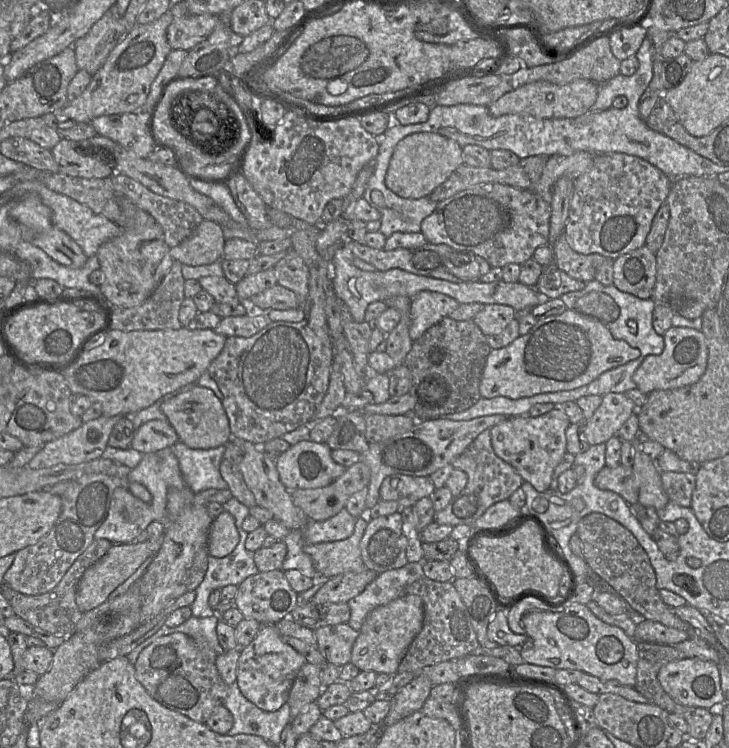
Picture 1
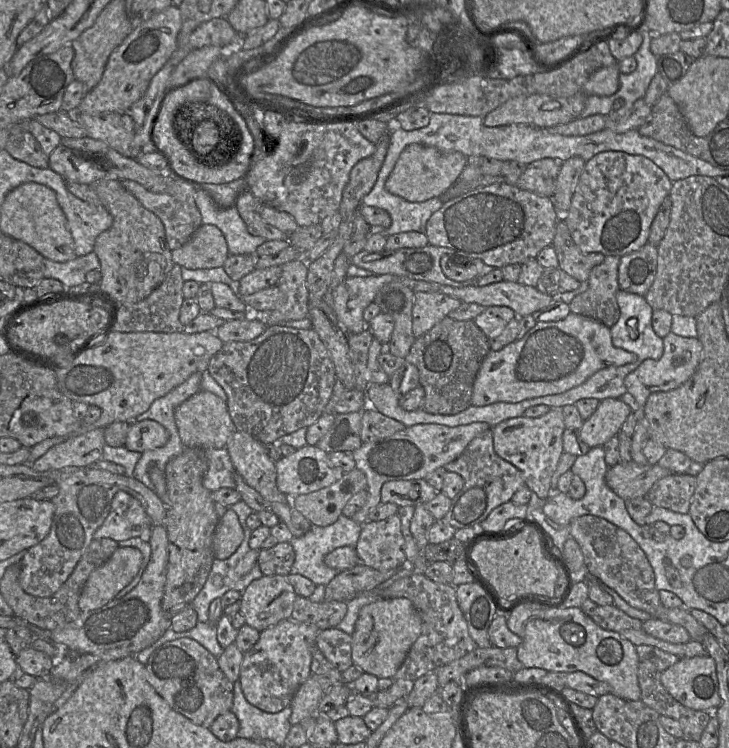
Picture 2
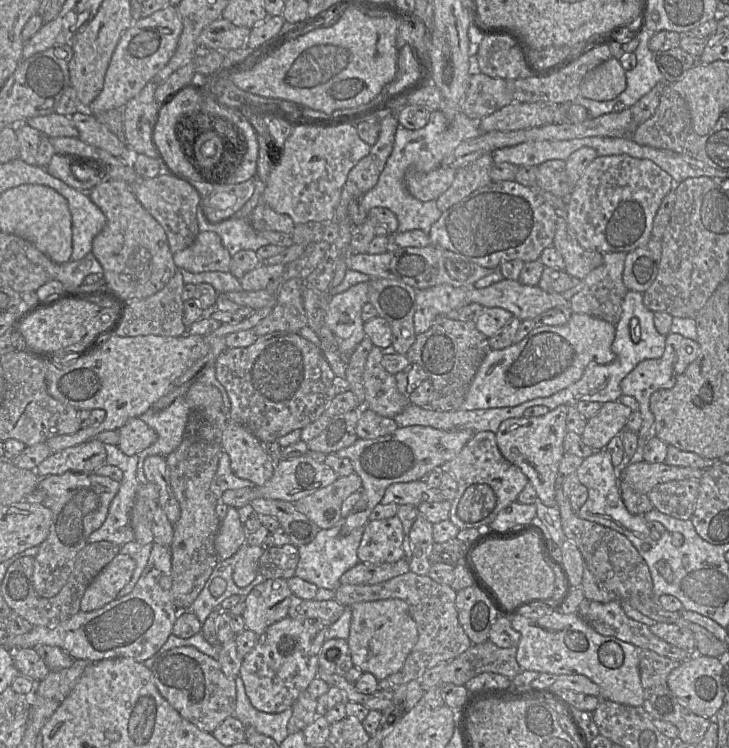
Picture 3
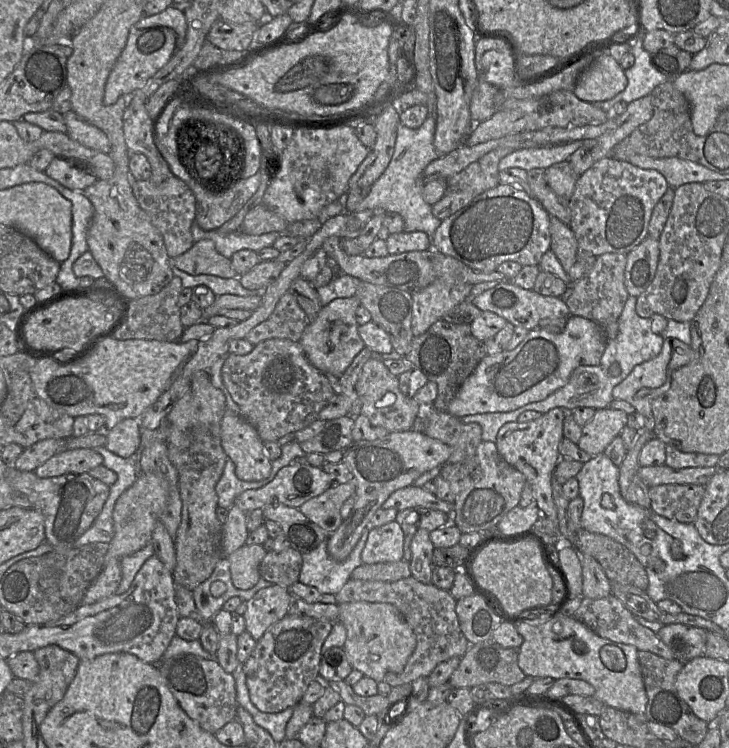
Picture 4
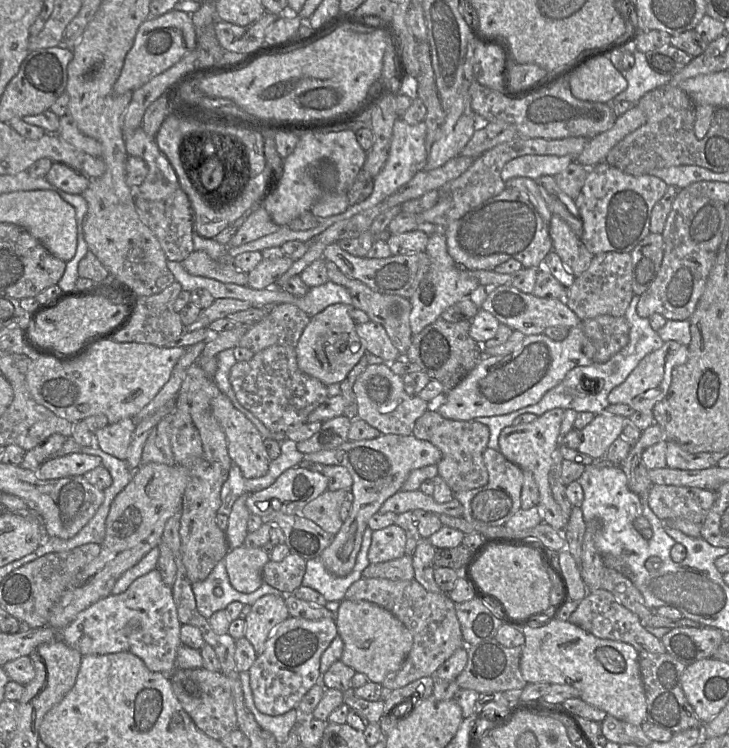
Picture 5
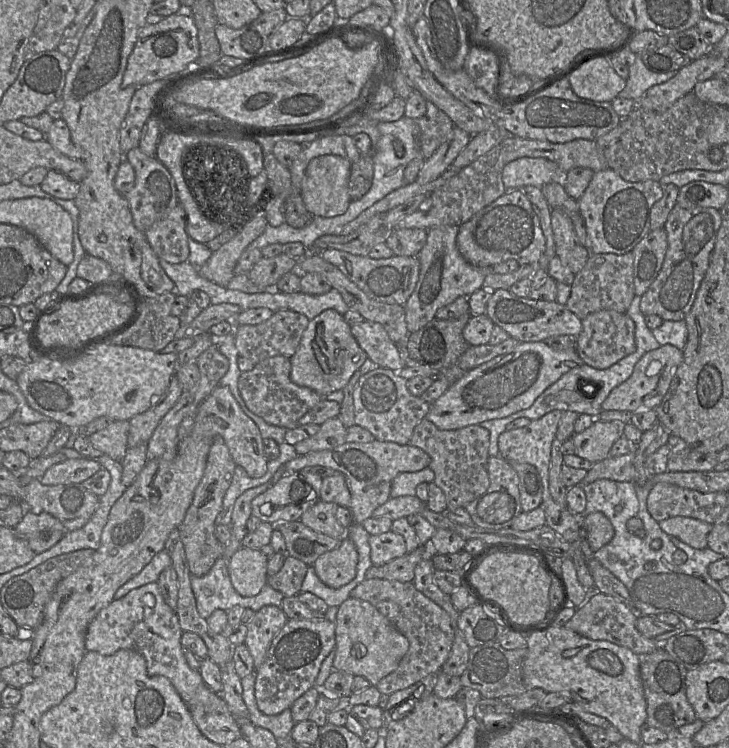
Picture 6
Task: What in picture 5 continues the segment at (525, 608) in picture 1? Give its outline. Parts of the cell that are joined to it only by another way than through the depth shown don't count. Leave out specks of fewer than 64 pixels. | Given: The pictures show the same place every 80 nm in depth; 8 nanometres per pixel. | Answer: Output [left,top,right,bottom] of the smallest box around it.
[520,619,646,726]

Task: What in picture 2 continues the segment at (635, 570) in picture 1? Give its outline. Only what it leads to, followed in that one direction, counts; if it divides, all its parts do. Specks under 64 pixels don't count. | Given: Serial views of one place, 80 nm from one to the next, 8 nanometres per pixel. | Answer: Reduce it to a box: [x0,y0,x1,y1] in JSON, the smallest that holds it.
[569,515,664,617]

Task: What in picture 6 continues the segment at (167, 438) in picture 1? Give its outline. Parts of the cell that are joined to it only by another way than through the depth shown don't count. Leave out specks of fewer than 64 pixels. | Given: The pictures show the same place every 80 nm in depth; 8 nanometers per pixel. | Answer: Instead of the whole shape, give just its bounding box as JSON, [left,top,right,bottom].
[89,421,129,462]

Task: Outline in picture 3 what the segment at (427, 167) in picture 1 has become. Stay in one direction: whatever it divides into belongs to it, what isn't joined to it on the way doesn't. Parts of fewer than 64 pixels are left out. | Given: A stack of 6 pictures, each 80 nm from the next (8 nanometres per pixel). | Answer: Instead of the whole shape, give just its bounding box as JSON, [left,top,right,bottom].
[405,166,457,202]

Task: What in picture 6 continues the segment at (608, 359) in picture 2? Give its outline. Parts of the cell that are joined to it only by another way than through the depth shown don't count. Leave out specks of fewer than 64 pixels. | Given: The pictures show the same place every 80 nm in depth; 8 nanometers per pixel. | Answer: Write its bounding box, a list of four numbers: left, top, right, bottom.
[426,341,583,430]

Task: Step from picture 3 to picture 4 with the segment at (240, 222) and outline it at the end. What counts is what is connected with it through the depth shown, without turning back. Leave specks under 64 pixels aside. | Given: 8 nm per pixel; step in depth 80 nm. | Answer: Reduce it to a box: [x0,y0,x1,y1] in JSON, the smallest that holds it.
[192,217,290,259]

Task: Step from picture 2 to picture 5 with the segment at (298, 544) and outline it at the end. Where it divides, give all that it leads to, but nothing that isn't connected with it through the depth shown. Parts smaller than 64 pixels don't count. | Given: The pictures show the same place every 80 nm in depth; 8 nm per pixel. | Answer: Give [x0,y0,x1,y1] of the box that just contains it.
[301,527,372,602]

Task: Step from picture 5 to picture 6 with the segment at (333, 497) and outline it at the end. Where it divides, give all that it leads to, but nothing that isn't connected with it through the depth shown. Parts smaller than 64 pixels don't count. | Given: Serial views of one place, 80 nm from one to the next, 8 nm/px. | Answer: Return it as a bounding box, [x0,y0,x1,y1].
[300,500,347,540]

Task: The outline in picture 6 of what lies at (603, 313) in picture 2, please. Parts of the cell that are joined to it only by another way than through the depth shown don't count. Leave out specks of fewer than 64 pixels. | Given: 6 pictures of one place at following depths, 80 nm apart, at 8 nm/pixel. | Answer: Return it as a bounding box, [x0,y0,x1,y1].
[565,252,635,320]

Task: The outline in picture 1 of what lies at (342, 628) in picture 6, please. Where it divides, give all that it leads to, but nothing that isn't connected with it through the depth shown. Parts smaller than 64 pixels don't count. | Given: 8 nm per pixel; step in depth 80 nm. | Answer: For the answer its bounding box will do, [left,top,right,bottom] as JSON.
[351,595,424,676]

